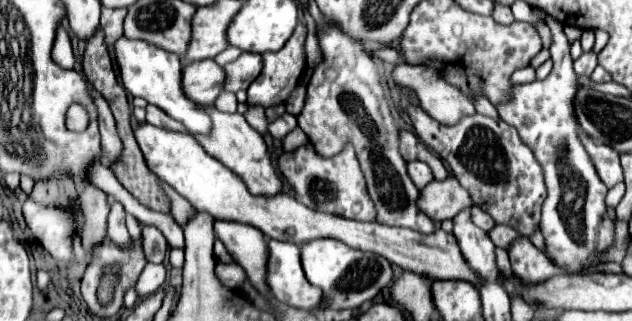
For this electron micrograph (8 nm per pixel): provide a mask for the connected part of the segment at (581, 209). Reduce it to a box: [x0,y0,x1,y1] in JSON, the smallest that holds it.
[496,16,614,272]

